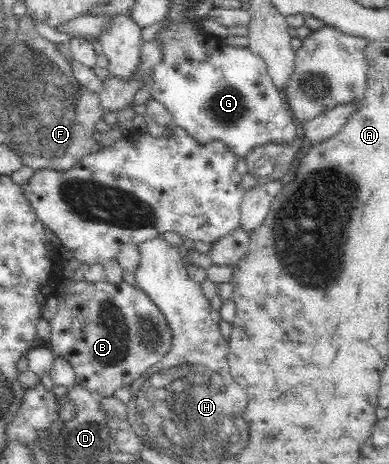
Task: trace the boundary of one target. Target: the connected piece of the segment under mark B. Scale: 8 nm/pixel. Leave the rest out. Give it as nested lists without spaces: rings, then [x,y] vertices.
[[[105,276],[97,281],[64,279],[60,288],[60,295],[56,298],[57,311],[50,320],[51,335],[46,339],[45,348],[53,354],[53,358],[61,357],[69,362],[75,371],[76,385],[94,397],[112,397],[118,389],[132,388],[149,369],[172,353],[176,338],[171,322],[139,284],[131,285],[123,278],[111,282]]]

